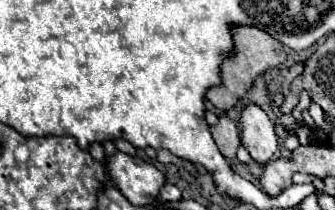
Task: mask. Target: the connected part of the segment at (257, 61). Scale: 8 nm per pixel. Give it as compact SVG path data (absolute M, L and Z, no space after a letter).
M237 27L233 31L233 39L235 39L235 51L231 57L225 59L225 63L221 65L221 79L223 79L223 85L219 87L213 87L207 91L207 99L221 111L229 111L237 105L239 99L243 99L247 95L247 91L253 87L253 81L263 75L267 69L271 67L277 67L281 63L287 61L287 53L285 53L285 47L273 39L271 35L267 35L265 31L261 29L255 29L255 27Z

